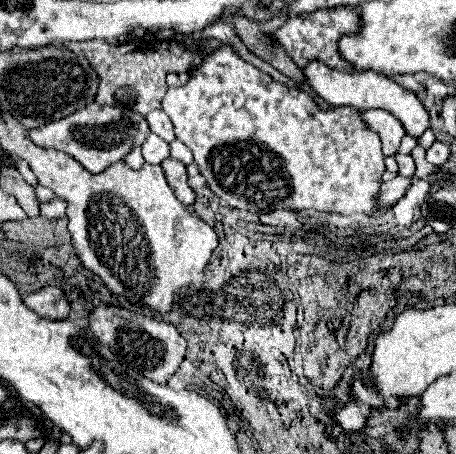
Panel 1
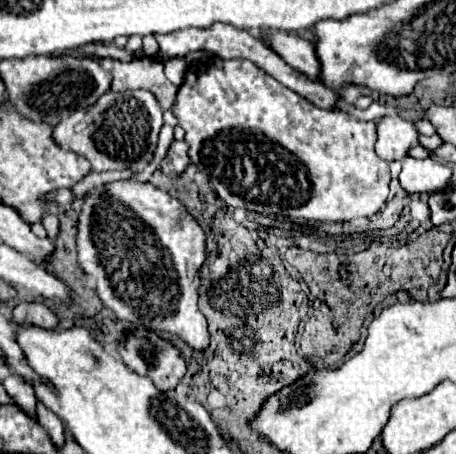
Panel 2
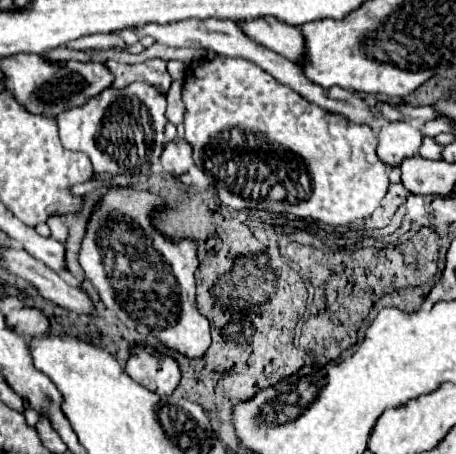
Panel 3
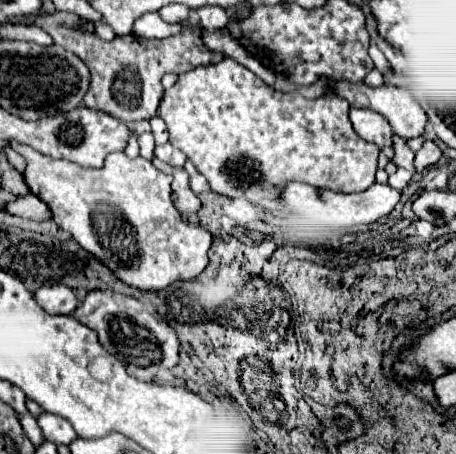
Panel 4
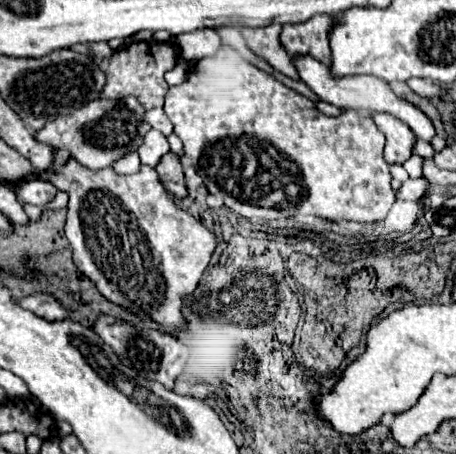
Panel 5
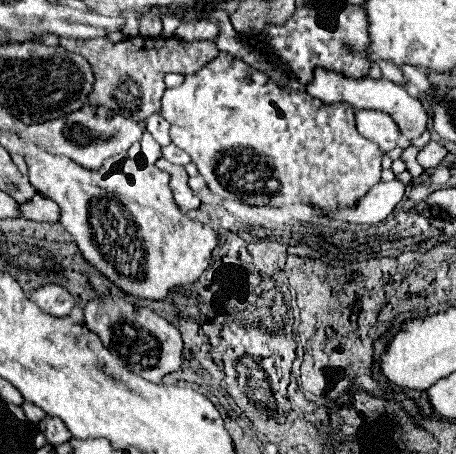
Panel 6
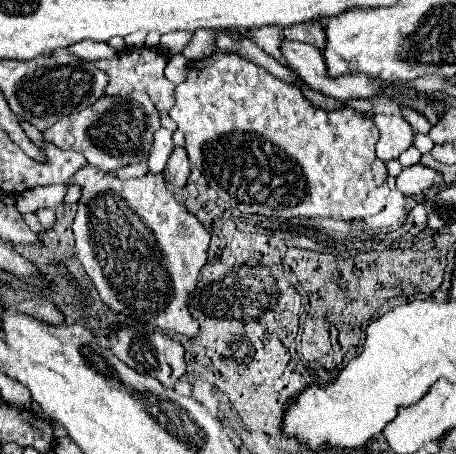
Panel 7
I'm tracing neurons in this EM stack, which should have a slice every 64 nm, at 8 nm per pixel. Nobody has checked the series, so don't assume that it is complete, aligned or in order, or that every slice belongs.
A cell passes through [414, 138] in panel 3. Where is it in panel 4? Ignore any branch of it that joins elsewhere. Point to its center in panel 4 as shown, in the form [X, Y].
[367, 123]

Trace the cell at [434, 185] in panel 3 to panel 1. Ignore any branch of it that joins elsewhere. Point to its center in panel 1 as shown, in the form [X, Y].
[391, 192]

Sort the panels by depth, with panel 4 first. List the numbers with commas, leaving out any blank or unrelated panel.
4, 6, 1, 5, 7, 2, 3

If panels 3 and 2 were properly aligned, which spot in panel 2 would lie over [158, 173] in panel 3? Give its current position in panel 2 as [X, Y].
[157, 170]

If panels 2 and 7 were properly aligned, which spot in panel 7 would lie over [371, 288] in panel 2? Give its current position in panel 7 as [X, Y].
[369, 289]

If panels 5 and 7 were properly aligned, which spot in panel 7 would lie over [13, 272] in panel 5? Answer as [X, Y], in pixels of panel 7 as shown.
[17, 271]

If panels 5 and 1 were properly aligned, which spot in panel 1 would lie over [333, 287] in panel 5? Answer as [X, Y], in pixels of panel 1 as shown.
[334, 285]

